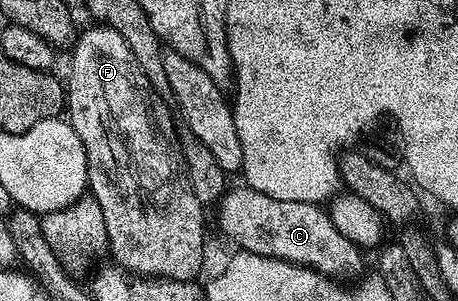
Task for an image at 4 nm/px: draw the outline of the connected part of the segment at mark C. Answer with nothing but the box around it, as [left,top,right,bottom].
[217,184,361,276]

